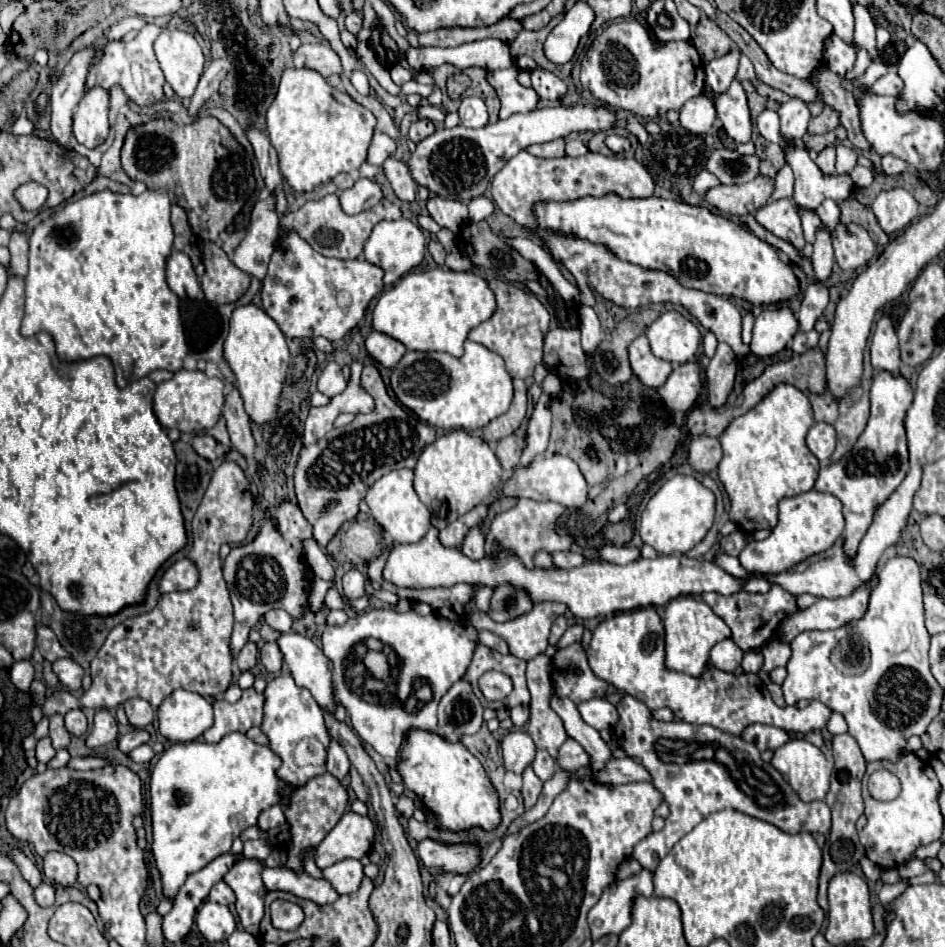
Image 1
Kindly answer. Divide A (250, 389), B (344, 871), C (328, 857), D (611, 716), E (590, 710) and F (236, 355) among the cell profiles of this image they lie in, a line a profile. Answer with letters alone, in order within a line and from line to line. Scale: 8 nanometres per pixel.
A F
B
C
D E

